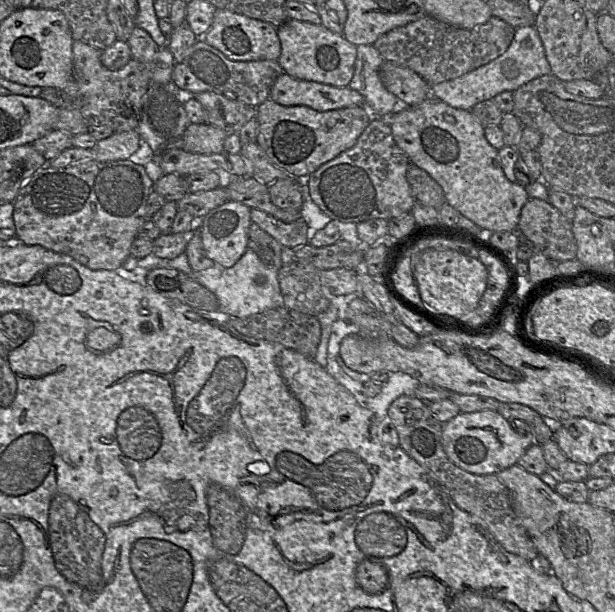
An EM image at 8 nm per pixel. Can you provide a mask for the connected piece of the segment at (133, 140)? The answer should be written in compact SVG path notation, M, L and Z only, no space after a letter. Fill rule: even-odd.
M136 131L116 132L110 137L96 142L91 149L93 160L100 162L129 159L140 146L140 136Z

